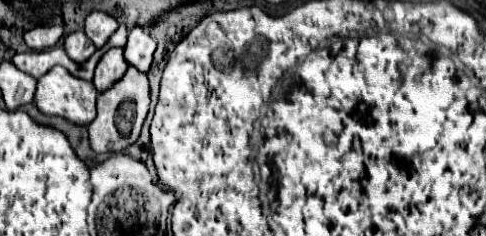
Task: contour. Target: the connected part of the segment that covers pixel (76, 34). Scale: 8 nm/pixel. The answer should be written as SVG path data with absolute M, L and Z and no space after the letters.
M73 31L65 37L65 49L73 61L83 63L93 55L95 45L91 45L91 39L83 31Z

